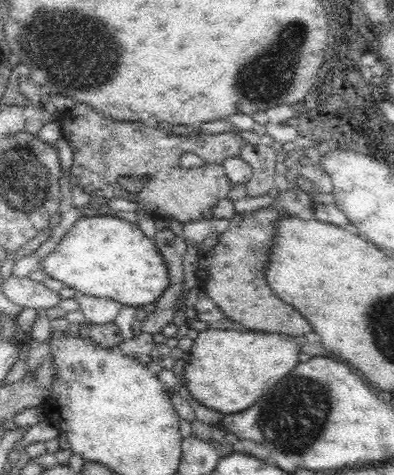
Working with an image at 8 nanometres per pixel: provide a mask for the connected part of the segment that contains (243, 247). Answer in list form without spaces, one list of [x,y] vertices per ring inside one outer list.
[[[259,208],[251,212],[237,213],[230,219],[230,225],[223,231],[218,243],[209,251],[199,253],[199,265],[197,277],[200,286],[210,296],[210,299],[224,311],[224,315],[232,322],[240,323],[251,330],[270,331],[270,333],[284,333],[284,335],[306,335],[312,331],[310,322],[306,321],[292,305],[286,305],[282,299],[278,299],[266,282],[266,267],[271,261],[271,248],[275,245],[276,223],[286,218],[288,213],[276,208]]]

